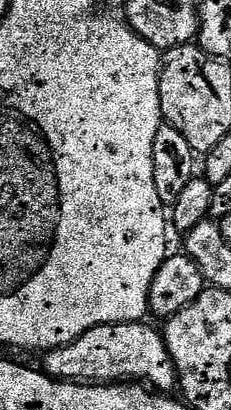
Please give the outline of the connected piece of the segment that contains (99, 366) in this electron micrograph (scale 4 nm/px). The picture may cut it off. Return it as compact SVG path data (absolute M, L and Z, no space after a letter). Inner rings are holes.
M148 322L104 323L93 327L83 337L53 351L44 352L43 370L55 379L112 383L114 381L144 381L150 388L169 393L178 386L177 366L160 330L148 327Z

